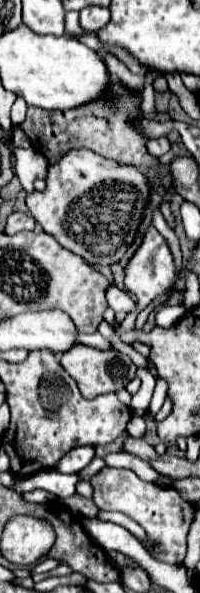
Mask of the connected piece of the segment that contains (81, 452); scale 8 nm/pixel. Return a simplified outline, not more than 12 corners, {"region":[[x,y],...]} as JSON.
{"region":[[74,447],[58,461],[60,473],[78,473],[92,461],[94,447]]}

